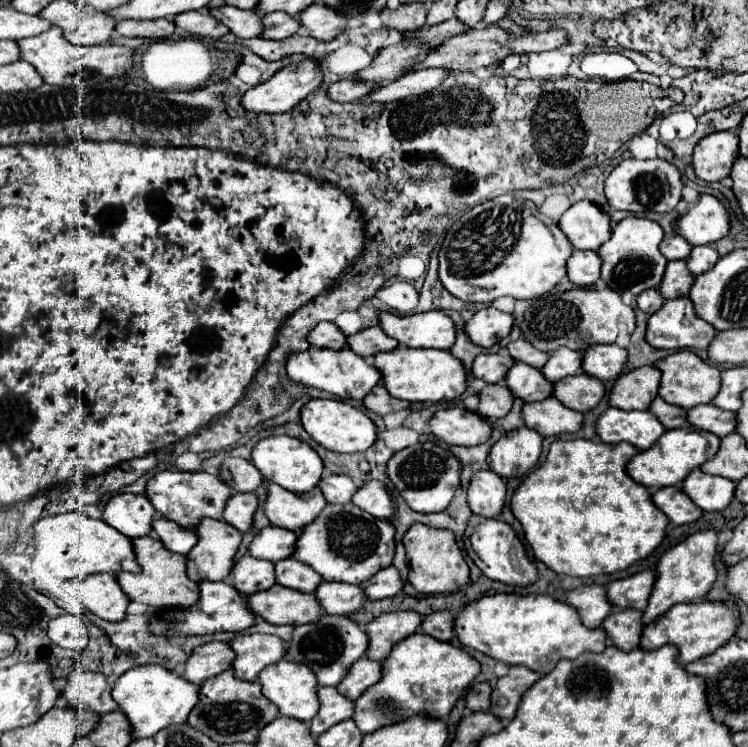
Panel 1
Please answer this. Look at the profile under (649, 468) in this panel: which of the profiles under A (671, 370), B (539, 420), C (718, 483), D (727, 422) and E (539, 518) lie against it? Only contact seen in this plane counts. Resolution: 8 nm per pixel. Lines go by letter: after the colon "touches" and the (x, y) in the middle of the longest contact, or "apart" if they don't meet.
A: apart
B: apart
C: touches (688, 474)
D: touches (704, 430)
E: touches (631, 477)

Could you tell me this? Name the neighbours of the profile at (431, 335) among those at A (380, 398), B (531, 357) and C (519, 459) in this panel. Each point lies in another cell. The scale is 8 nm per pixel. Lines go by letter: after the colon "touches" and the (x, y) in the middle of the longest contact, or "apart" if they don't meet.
A: apart
B: apart
C: apart

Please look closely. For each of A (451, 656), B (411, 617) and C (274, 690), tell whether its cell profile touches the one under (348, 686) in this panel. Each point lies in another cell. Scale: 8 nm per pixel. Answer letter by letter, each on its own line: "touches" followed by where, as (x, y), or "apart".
A: touches (373, 683)
B: touches (373, 658)
C: apart

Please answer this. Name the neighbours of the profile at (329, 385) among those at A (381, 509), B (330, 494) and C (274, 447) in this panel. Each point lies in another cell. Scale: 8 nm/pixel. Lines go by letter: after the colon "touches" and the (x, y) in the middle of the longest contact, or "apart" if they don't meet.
A: apart
B: apart
C: apart

